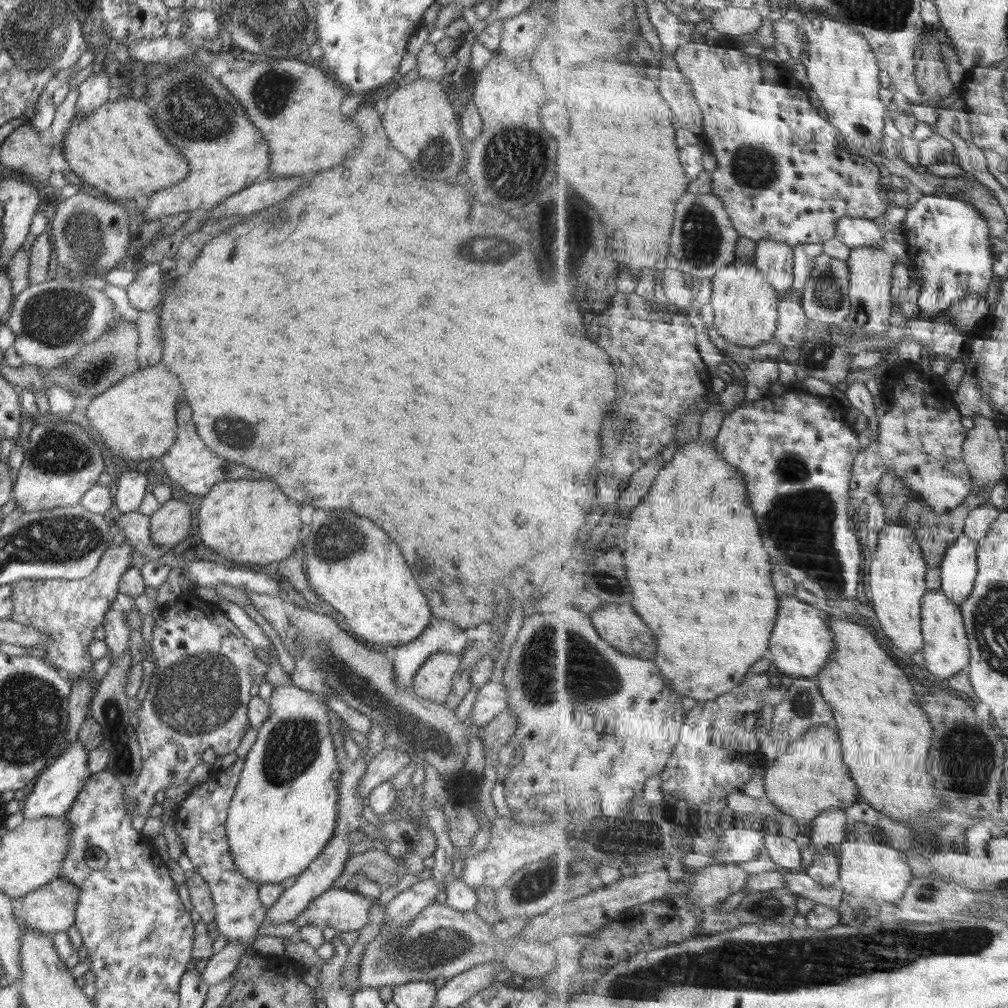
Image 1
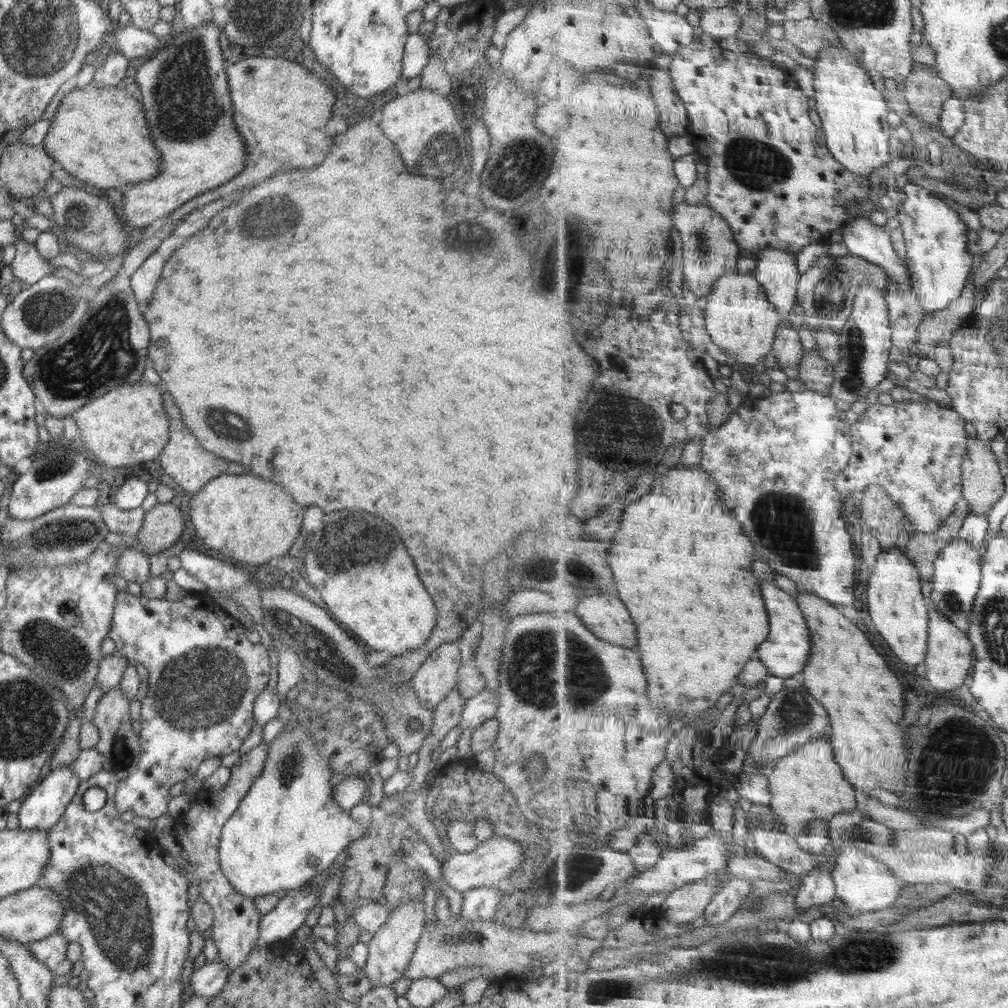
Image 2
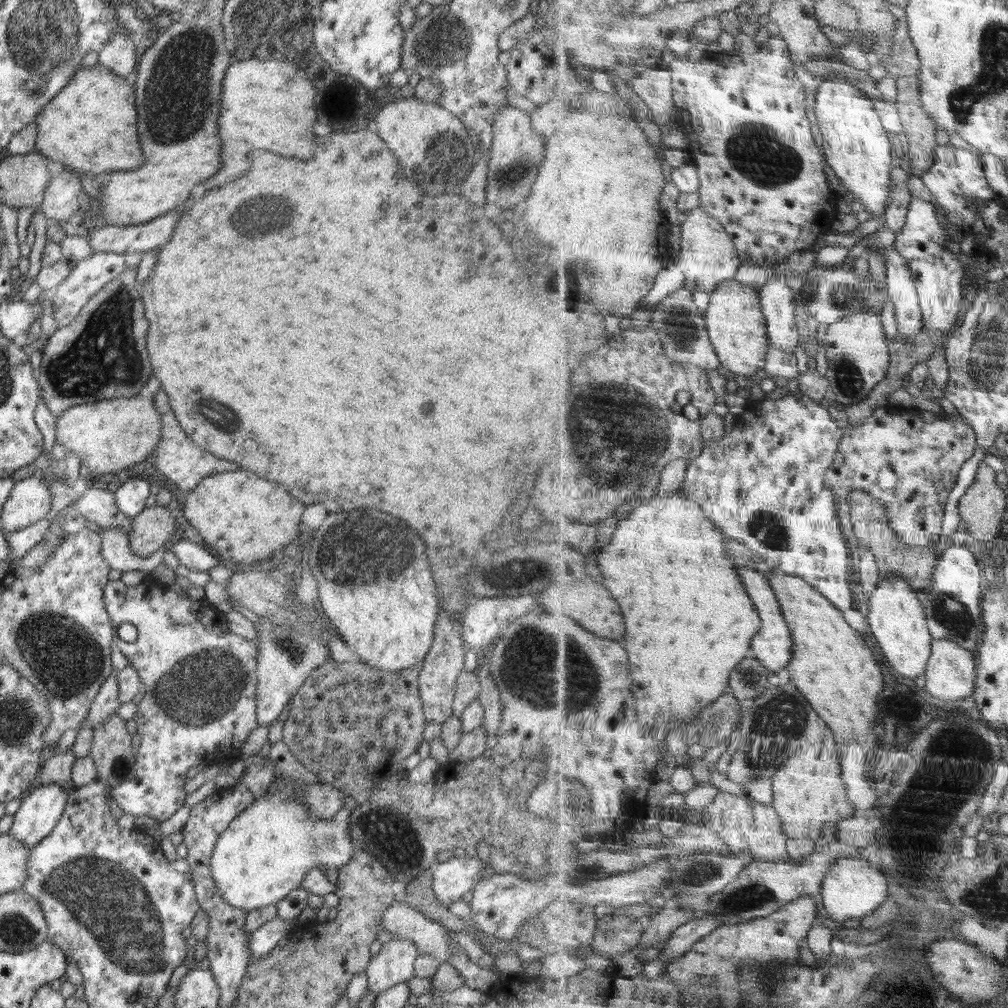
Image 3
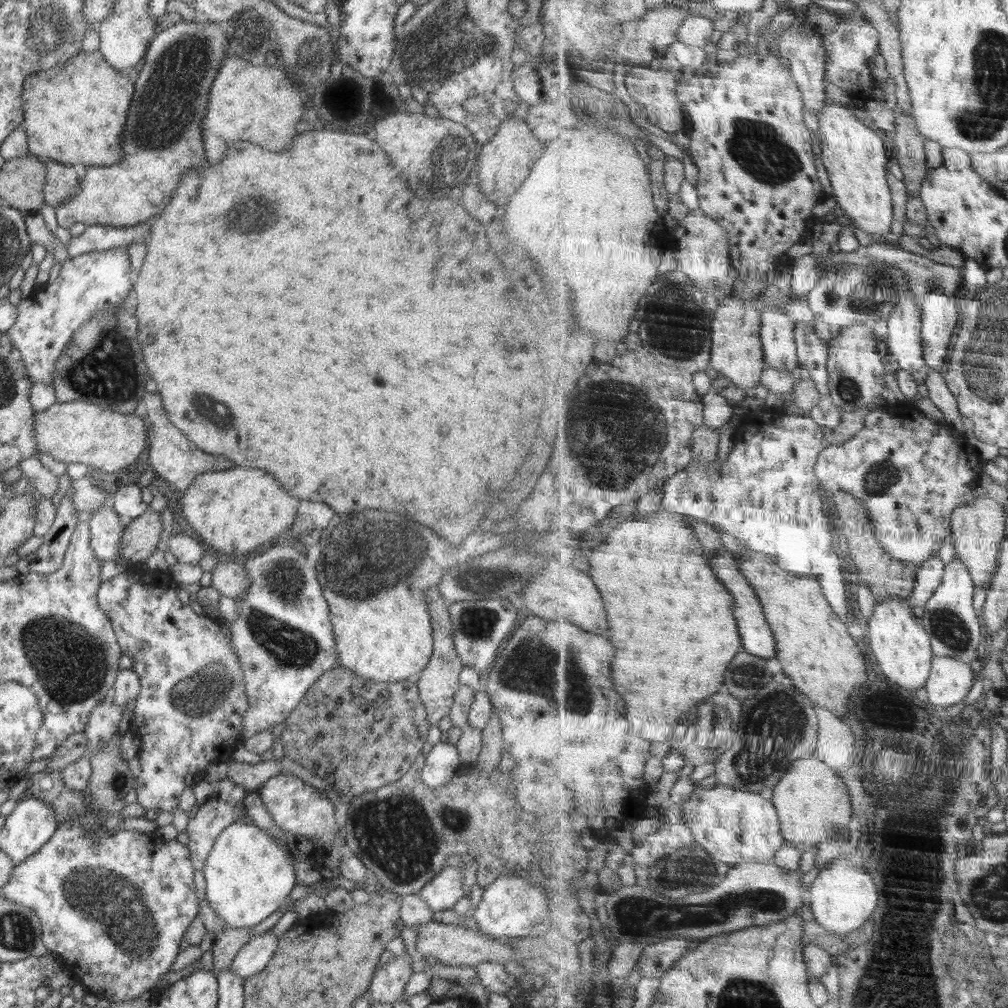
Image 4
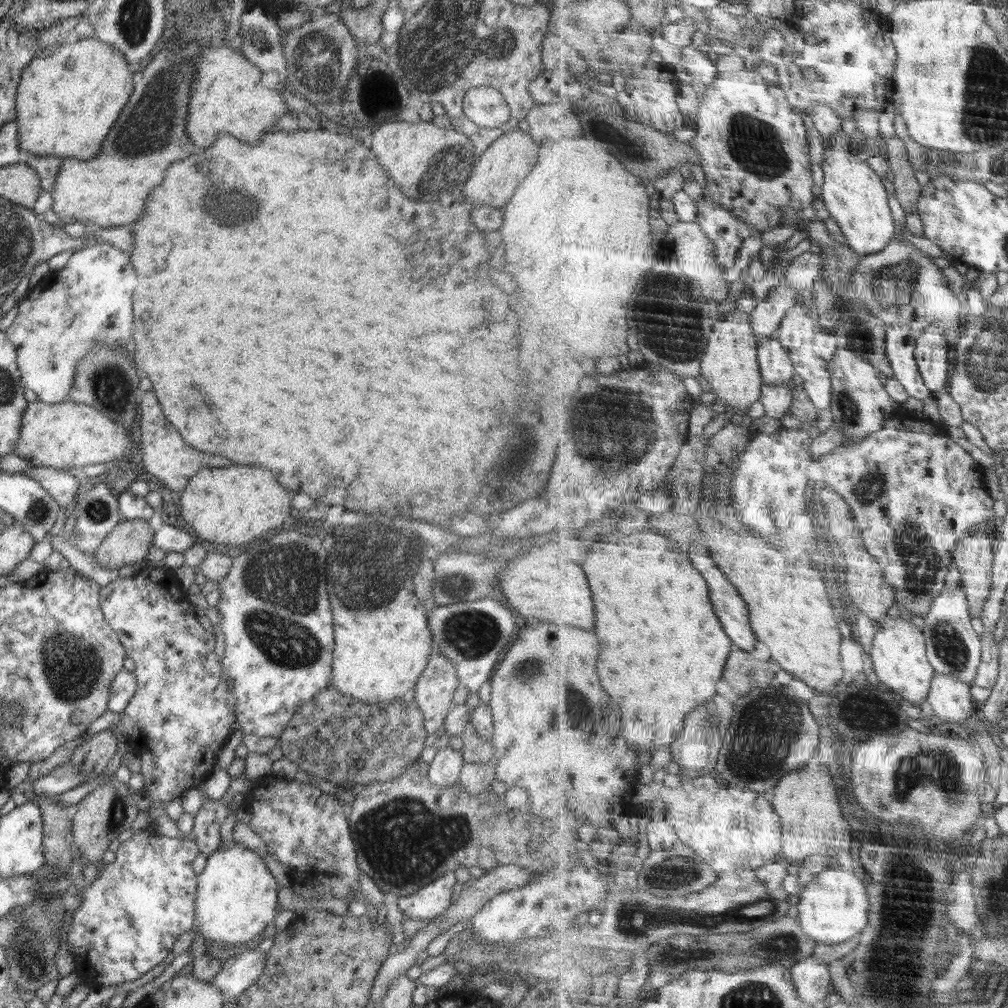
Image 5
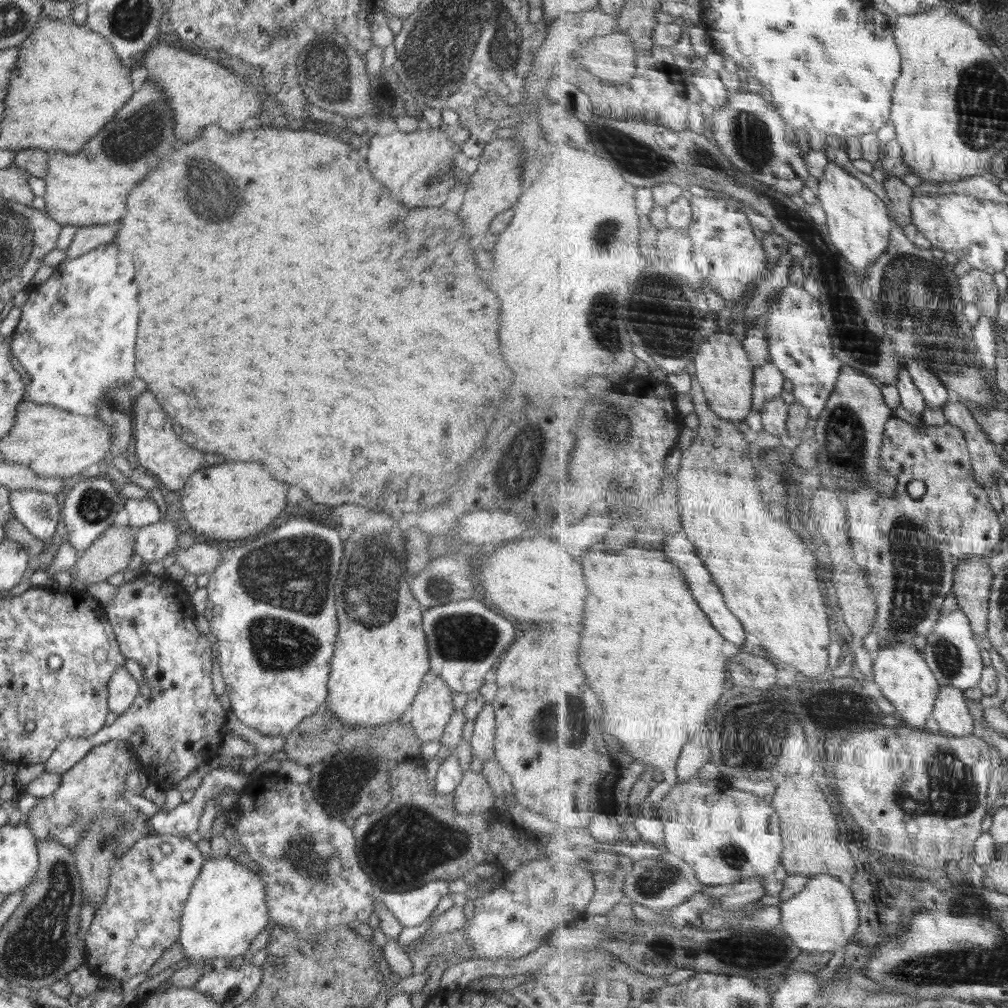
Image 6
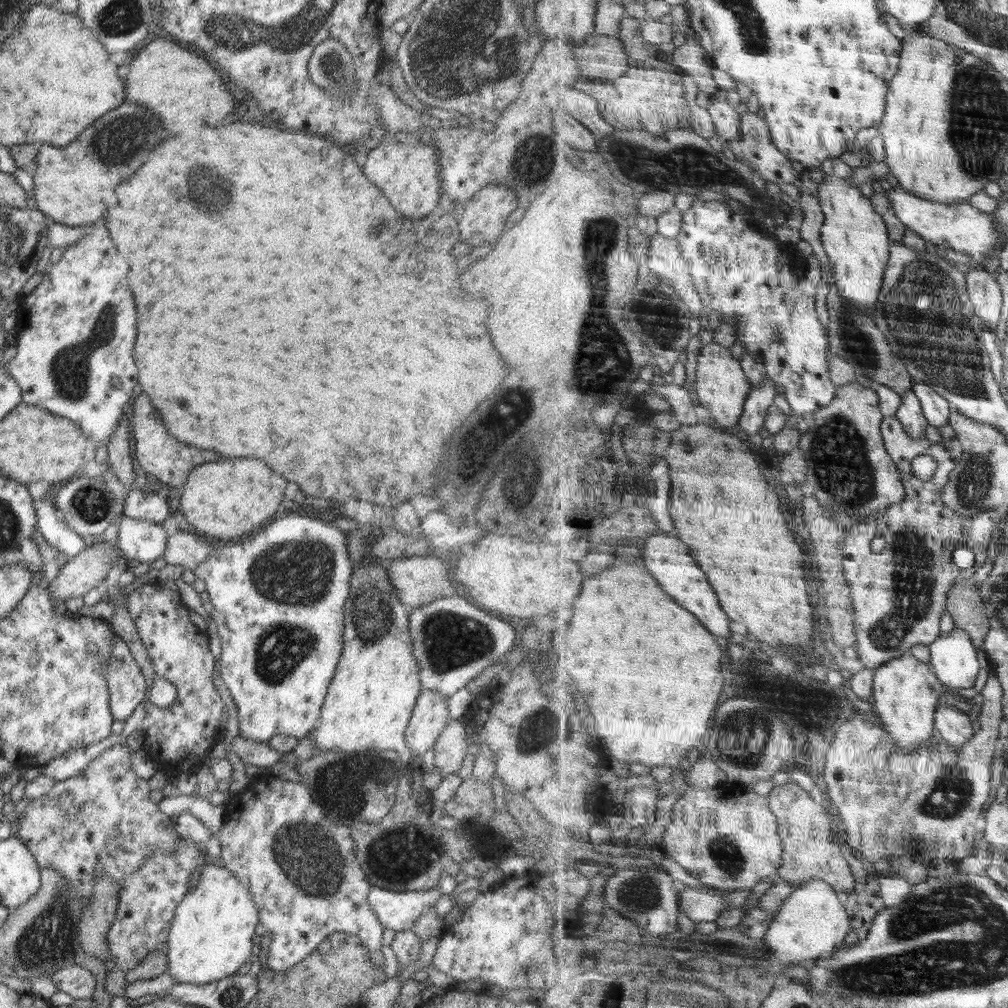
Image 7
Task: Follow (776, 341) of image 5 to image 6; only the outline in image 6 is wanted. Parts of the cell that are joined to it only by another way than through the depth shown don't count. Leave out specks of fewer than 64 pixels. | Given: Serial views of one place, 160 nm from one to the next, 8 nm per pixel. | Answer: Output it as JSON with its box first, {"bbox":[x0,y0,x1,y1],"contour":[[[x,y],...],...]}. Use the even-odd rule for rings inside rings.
{"bbox":[753,360,786,414],"contour":[[[770,360],[764,366],[756,368],[755,382],[753,410],[762,414],[766,404],[784,392],[786,375],[774,361]]]}

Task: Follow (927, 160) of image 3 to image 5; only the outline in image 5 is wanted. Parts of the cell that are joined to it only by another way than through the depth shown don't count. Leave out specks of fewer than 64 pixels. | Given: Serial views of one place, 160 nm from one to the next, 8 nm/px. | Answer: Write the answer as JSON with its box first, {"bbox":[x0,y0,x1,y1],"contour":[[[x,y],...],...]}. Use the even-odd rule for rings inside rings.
{"bbox":[887,138,923,213],"contour":[[[902,138],[887,139],[889,163],[895,174],[897,197],[908,213],[919,212],[919,202],[923,196],[923,186],[916,176],[916,169],[910,162],[908,148]]]}

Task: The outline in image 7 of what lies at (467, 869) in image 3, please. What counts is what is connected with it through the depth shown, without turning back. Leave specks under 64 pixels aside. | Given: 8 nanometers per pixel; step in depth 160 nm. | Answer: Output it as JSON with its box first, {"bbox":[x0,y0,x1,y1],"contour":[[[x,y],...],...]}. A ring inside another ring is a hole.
{"bbox":[367,886,441,932],"contour":[[[372,886],[367,899],[371,909],[376,913],[378,922],[386,928],[400,932],[410,931],[422,913],[426,912],[433,904],[435,906],[441,895],[438,888],[426,891],[392,892]]]}

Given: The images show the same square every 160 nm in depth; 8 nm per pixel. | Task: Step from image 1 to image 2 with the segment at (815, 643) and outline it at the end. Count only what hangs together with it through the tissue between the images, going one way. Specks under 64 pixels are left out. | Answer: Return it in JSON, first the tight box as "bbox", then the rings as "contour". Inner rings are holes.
{"bbox":[757,581,813,679],"contour":[[[762,581],[762,584],[770,616],[771,634],[769,640],[759,648],[757,657],[768,666],[771,675],[788,679],[806,671],[813,654],[812,632],[795,595],[782,590],[774,582]]]}

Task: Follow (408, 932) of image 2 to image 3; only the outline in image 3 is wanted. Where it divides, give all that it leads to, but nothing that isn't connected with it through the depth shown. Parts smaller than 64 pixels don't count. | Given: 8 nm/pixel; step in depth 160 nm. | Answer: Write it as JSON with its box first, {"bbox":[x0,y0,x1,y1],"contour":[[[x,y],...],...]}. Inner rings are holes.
{"bbox":[365,936,418,994],"contour":[[[396,936],[384,943],[365,968],[368,990],[378,994],[415,976],[414,963],[418,955],[414,942],[409,938]]]}

